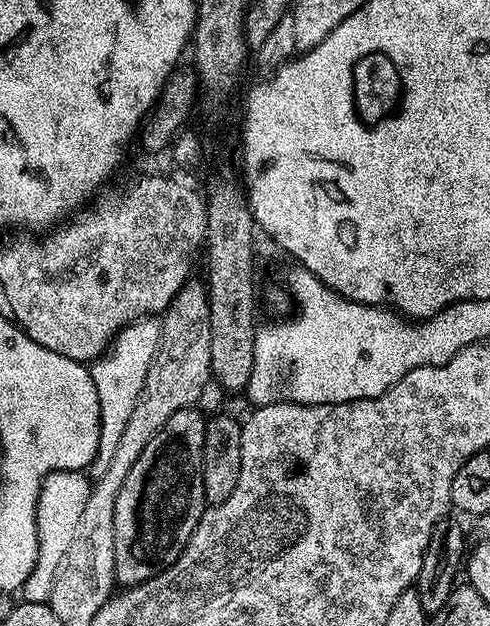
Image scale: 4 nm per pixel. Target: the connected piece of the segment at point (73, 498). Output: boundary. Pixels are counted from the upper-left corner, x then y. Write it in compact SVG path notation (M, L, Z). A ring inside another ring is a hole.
M56 470L48 474L41 485L37 501L37 535L39 536L39 556L35 560L35 568L31 576L21 585L19 594L27 602L48 602L51 587L55 584L55 571L63 560L67 548L71 548L71 539L75 536L75 528L83 517L83 508L87 505L91 482L79 470Z

